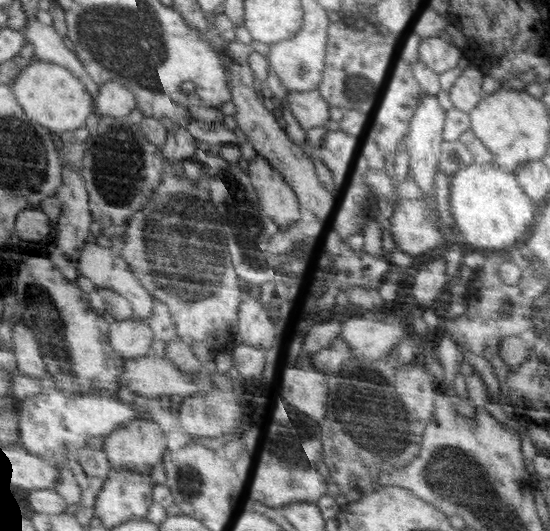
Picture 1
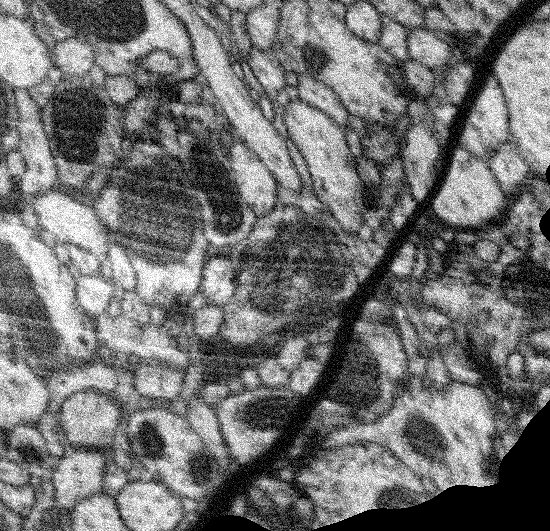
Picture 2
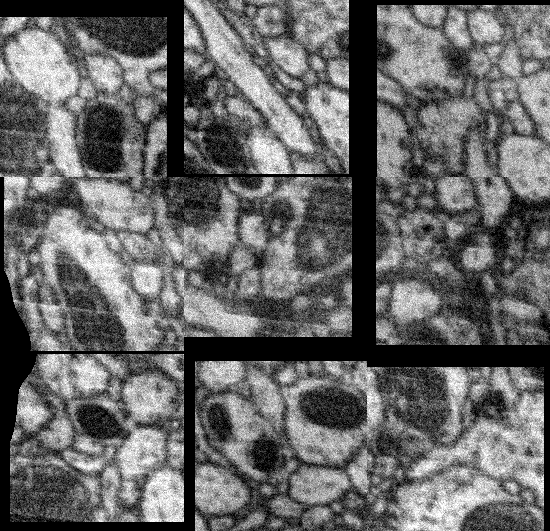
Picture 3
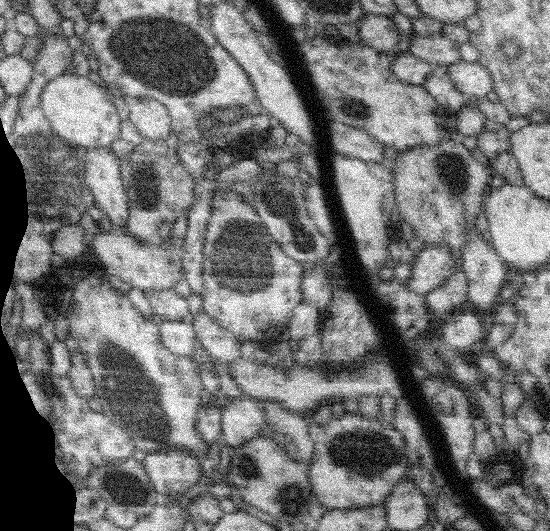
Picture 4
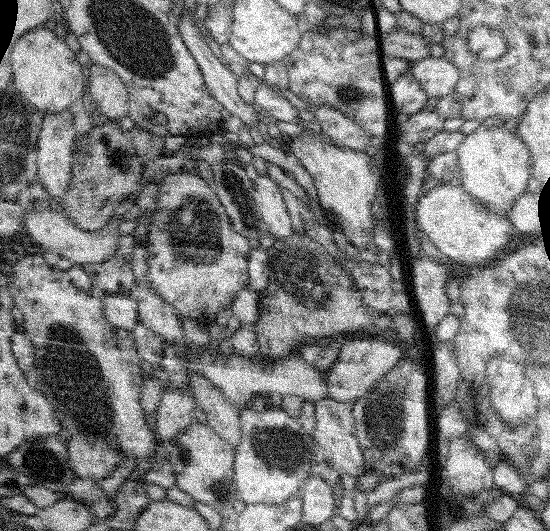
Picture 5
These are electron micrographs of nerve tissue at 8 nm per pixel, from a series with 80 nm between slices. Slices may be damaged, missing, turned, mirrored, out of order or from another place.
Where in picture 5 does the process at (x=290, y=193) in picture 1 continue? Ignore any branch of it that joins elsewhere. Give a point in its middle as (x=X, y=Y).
(x=268, y=197)

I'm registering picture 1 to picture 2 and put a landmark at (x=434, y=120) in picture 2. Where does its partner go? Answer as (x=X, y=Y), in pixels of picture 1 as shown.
(x=439, y=125)

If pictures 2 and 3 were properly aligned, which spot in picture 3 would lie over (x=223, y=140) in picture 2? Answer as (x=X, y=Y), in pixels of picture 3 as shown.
(x=243, y=121)

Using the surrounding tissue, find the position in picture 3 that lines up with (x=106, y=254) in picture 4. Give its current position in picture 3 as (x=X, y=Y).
(x=81, y=191)

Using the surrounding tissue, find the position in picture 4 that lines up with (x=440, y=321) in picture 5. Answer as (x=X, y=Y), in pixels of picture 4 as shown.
(x=490, y=330)

